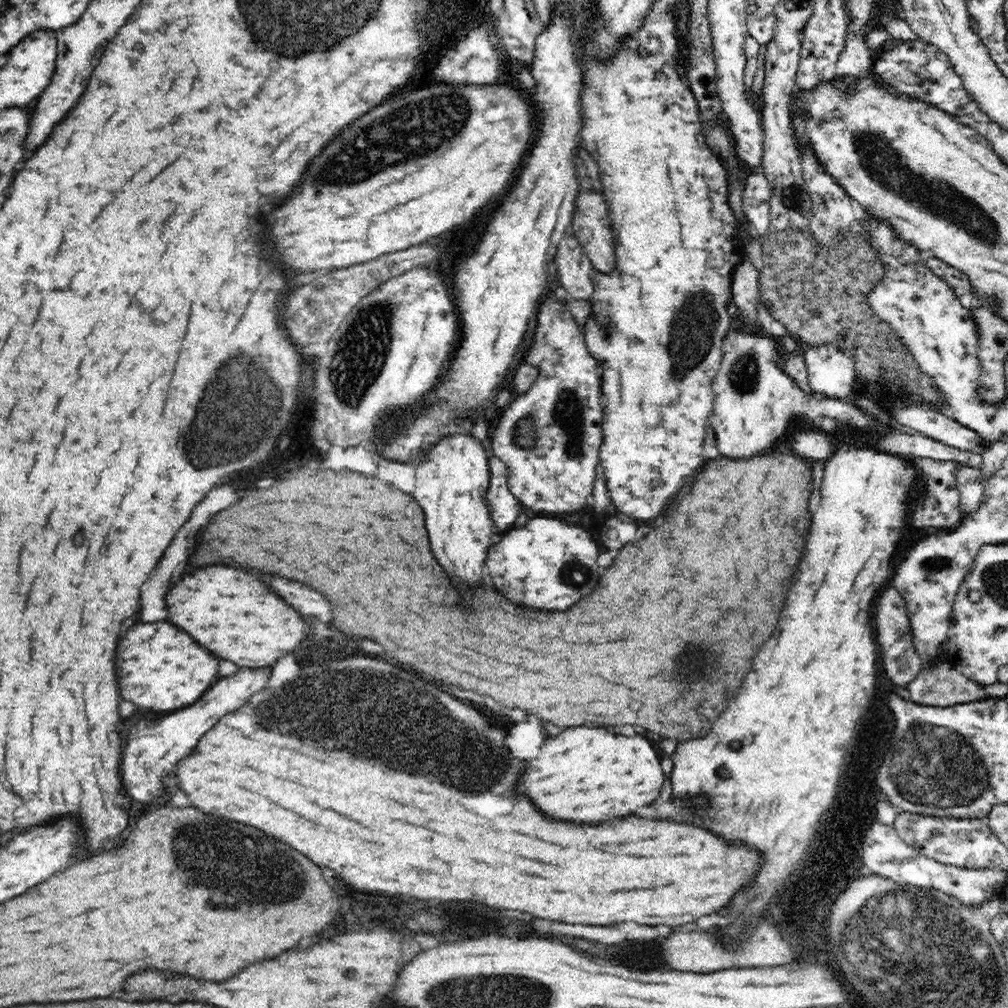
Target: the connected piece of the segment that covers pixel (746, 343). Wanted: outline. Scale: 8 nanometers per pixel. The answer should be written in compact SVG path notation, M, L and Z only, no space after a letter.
M738 330L728 332L728 338L730 338L734 350L730 354L726 353L723 356L719 371L714 377L715 406L709 424L717 438L716 450L720 452L720 456L726 456L726 458L750 458L750 456L756 456L762 450L766 450L776 438L780 438L784 432L789 431L793 418L804 416L814 420L815 424L820 426L826 433L836 432L836 428L840 428L840 424L854 424L858 425L860 429L874 429L880 447L888 453L898 453L898 455L903 455L904 457L922 457L937 461L957 461L964 465L981 468L983 459L981 453L958 450L939 440L930 440L930 437L924 436L921 433L882 424L881 421L850 403L836 398L820 398L820 394L814 394L810 390L804 392L800 388L796 388L792 382L800 383L804 387L809 386L805 360L802 356L794 356L794 358L789 356L788 360L784 362L784 368L780 370L778 362L782 360L782 356L778 352L778 342L776 340L766 338L766 336L758 336L758 334L738 332Z

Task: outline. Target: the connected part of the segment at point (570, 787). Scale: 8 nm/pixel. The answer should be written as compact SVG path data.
M566 728L556 738L542 744L540 754L528 762L528 776L520 784L520 792L528 792L548 816L564 816L564 820L610 820L616 816L628 816L636 808L650 804L660 796L664 784L664 772L660 758L652 744L644 736L622 736L610 734L604 728Z

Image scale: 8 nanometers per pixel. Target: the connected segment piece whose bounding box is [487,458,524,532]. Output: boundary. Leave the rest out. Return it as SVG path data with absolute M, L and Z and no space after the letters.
M492 458L492 471L491 480L487 490L487 505L491 511L491 519L494 521L494 528L497 532L512 528L516 518L522 514L523 504L519 501L518 497L511 492L510 485L510 472L499 458Z

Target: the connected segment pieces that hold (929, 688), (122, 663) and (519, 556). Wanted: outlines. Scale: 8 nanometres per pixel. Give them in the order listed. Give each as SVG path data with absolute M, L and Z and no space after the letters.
M948 661L934 663L905 687L910 692L910 701L920 705L948 707L982 697L981 687L964 678Z
M154 622L154 624L134 626L126 634L126 638L120 640L116 666L118 666L120 692L124 700L154 710L178 710L194 704L208 690L208 682L214 678L214 672L218 672L218 658L212 656L210 652L204 652L204 648L200 648L190 636L184 636L184 632L180 632L174 624Z
M532 518L488 549L485 566L487 577L512 600L532 604L532 608L566 610L596 588L602 576L598 554L600 548L584 528L556 518Z

